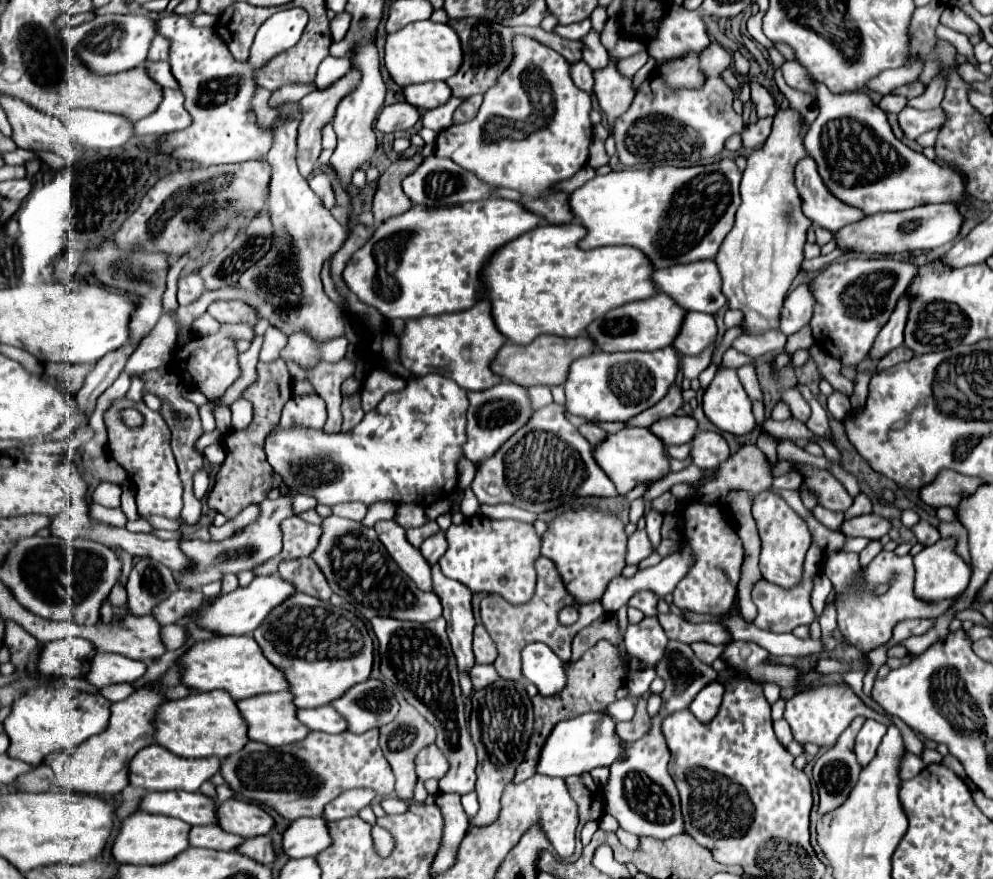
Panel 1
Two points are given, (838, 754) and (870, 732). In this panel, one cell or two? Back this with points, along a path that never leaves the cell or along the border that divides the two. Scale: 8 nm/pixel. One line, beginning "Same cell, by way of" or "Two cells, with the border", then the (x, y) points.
Two cells, with the border (862, 768), (854, 752), (854, 742), (866, 720)

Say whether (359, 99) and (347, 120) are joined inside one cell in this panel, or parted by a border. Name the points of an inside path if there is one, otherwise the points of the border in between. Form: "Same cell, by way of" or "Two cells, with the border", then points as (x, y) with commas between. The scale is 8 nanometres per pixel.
Same cell, by way of (357, 110)

